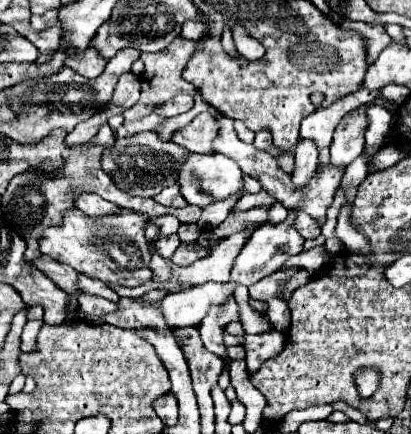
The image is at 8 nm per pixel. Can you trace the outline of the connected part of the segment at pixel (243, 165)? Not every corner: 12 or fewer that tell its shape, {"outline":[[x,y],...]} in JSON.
{"outline":[[219,116],[215,152],[289,210],[323,226],[345,170],[319,167],[297,190],[275,156],[237,138],[231,118]]}

